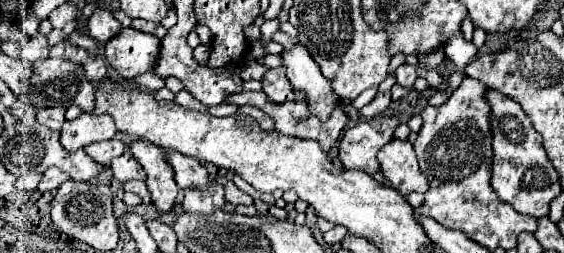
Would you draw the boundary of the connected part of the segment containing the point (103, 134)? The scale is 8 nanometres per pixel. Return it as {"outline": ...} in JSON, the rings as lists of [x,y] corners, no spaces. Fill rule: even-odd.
{"outline":[[[81,114],[75,120],[67,120],[61,128],[61,146],[67,152],[75,152],[87,144],[109,140],[115,136],[115,122],[107,114]]]}

